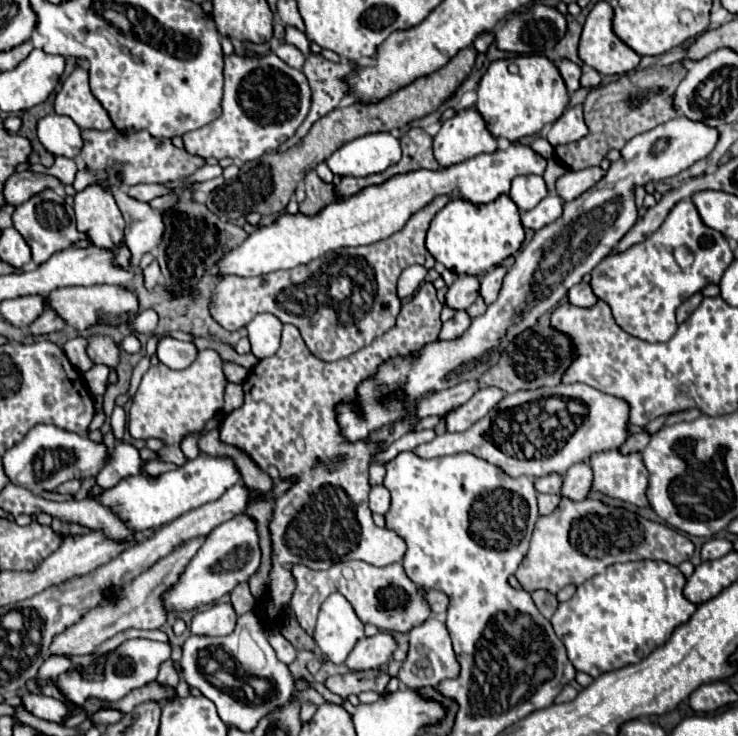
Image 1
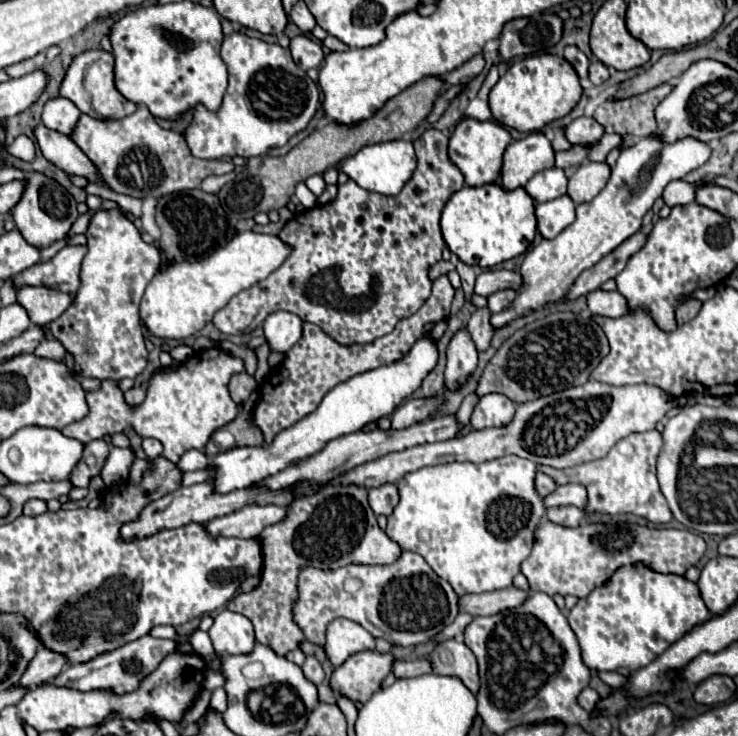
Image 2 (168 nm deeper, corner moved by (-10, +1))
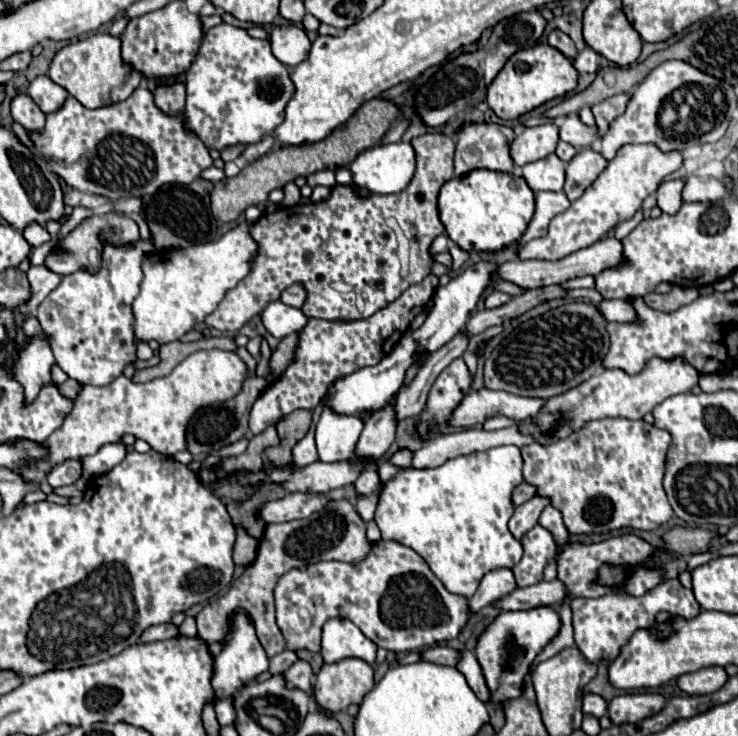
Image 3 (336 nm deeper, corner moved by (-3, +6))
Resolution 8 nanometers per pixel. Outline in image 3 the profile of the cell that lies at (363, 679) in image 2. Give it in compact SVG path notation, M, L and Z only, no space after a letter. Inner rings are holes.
M343 658L333 664L323 664L315 676L315 698L329 712L347 710L349 704L359 704L375 684L375 670L361 658Z

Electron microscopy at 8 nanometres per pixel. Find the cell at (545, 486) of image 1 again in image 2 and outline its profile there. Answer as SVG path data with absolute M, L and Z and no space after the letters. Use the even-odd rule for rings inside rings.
M538 471L538 473L536 473L536 491L540 493L540 497L550 495L554 489L556 489L554 479L552 479L552 477L548 477L548 475L544 475L542 471Z

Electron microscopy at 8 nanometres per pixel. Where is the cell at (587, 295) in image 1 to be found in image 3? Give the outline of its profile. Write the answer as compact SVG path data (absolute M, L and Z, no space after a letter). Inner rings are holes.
M601 300L597 304L597 308L607 322L635 320L635 312L633 312L633 306L629 304L629 300Z

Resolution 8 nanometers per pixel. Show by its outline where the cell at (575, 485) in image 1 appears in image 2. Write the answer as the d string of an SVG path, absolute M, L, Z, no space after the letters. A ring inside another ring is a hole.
M562 485L556 487L548 497L544 497L544 507L564 507L574 505L578 509L586 507L586 489L582 485Z

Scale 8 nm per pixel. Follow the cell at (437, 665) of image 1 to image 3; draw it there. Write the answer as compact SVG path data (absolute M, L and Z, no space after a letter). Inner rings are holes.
M461 650L461 652L459 652L457 670L465 676L469 688L475 692L475 696L477 696L481 702L487 702L487 700L489 700L489 690L487 690L485 678L483 678L481 666L479 666L479 662L477 662L477 658L475 658L475 654L473 654L471 650Z

